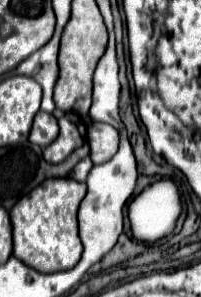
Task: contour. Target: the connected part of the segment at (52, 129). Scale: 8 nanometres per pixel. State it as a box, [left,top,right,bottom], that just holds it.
[29,112,59,148]

